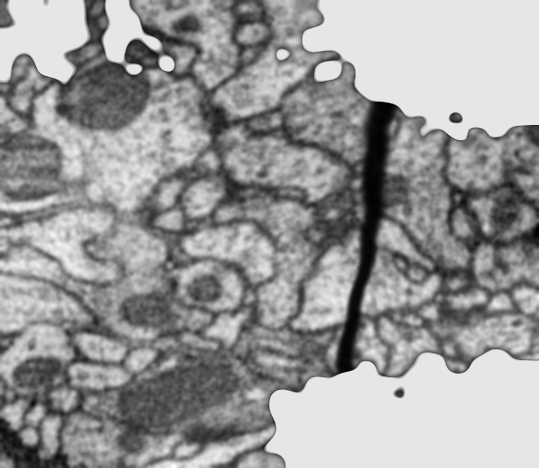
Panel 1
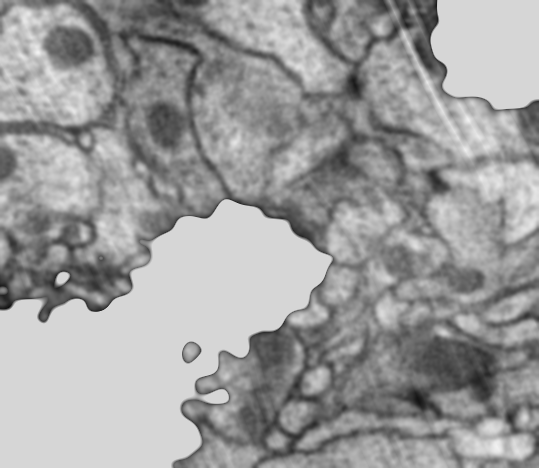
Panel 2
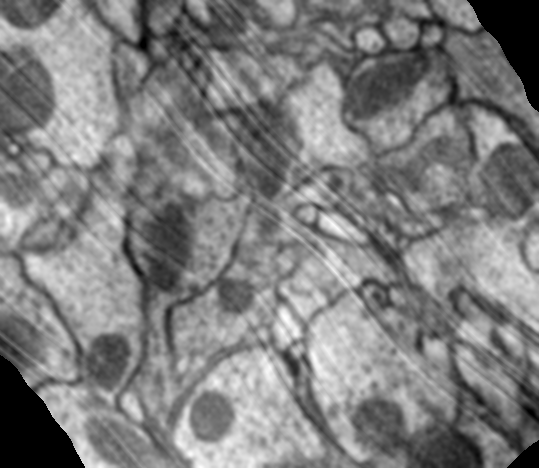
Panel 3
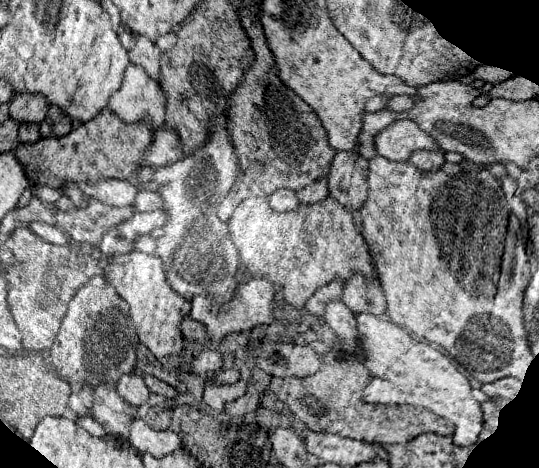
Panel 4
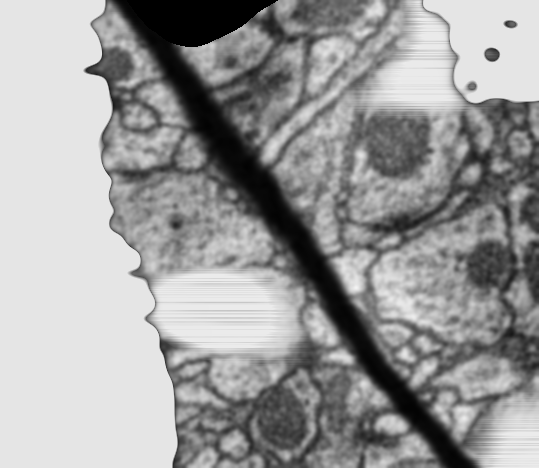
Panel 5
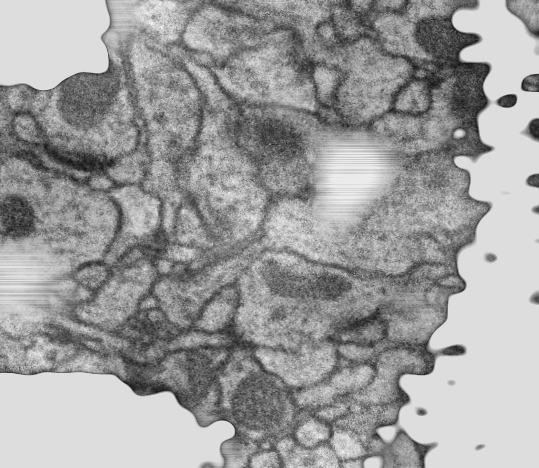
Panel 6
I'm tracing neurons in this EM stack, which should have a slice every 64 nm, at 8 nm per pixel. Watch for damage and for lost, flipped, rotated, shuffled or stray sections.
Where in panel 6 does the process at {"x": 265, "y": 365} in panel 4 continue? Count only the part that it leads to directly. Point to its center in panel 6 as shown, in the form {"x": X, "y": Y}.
{"x": 442, "y": 296}

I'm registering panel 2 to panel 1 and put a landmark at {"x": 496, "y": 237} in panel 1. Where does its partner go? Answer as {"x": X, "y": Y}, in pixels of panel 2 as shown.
{"x": 47, "y": 238}

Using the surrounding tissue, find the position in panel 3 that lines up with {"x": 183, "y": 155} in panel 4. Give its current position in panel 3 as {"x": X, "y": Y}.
{"x": 279, "y": 248}

